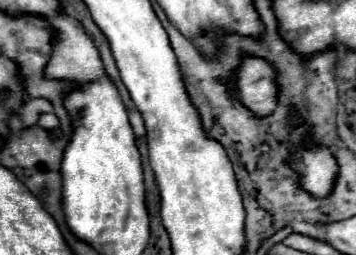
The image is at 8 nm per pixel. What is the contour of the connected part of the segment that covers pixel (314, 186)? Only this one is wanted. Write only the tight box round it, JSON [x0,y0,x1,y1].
[290,147,338,197]

